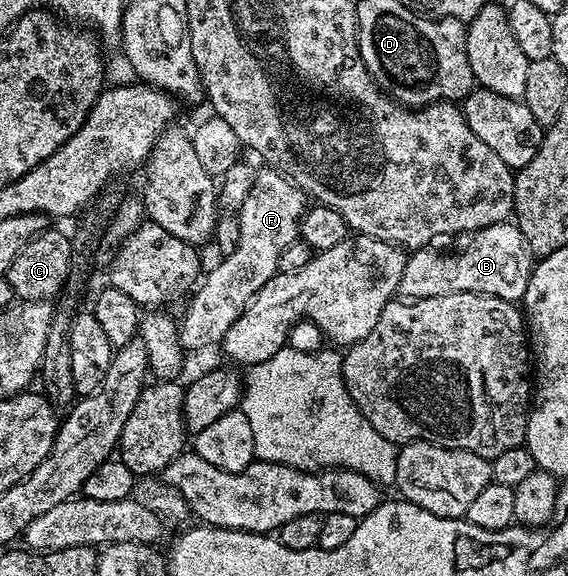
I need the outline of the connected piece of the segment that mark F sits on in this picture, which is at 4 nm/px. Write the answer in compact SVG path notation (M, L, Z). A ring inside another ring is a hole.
M261 167L256 170L253 178L251 191L247 191L247 199L243 199L241 208L236 214L239 225L239 243L231 255L221 257L218 265L204 274L203 280L196 286L197 294L189 301L189 306L185 309L185 314L179 317L179 334L181 337L181 347L186 351L192 349L205 349L208 345L224 342L225 333L235 323L235 319L249 306L249 300L277 274L280 267L280 256L285 249L298 240L301 232L301 217L307 208L307 198L299 186L293 184L283 173L278 173L276 169Z

